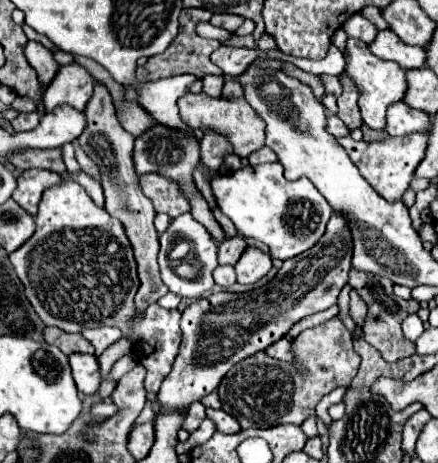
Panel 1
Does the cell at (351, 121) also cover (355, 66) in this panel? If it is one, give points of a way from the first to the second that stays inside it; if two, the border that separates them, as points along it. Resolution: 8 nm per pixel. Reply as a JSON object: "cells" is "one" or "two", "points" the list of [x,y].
{"cells":"two","points":[[344,76],[349,77],[349,79],[354,83],[354,86],[356,86],[356,88],[358,89],[358,106],[361,112],[363,123]]}

